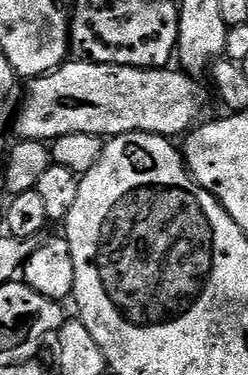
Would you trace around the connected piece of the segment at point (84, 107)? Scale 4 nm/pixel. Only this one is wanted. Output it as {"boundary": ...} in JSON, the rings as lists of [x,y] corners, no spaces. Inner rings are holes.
{"boundary":[[[68,61],[64,66],[31,80],[27,84],[28,96],[16,115],[16,131],[20,139],[38,139],[51,141],[58,137],[66,137],[70,133],[86,133],[111,137],[141,131],[176,137],[183,136],[193,130],[197,122],[196,114],[200,111],[200,99],[196,96],[196,87],[183,70],[161,69],[151,71],[141,67],[119,67],[105,63],[90,63],[87,61]]]}

